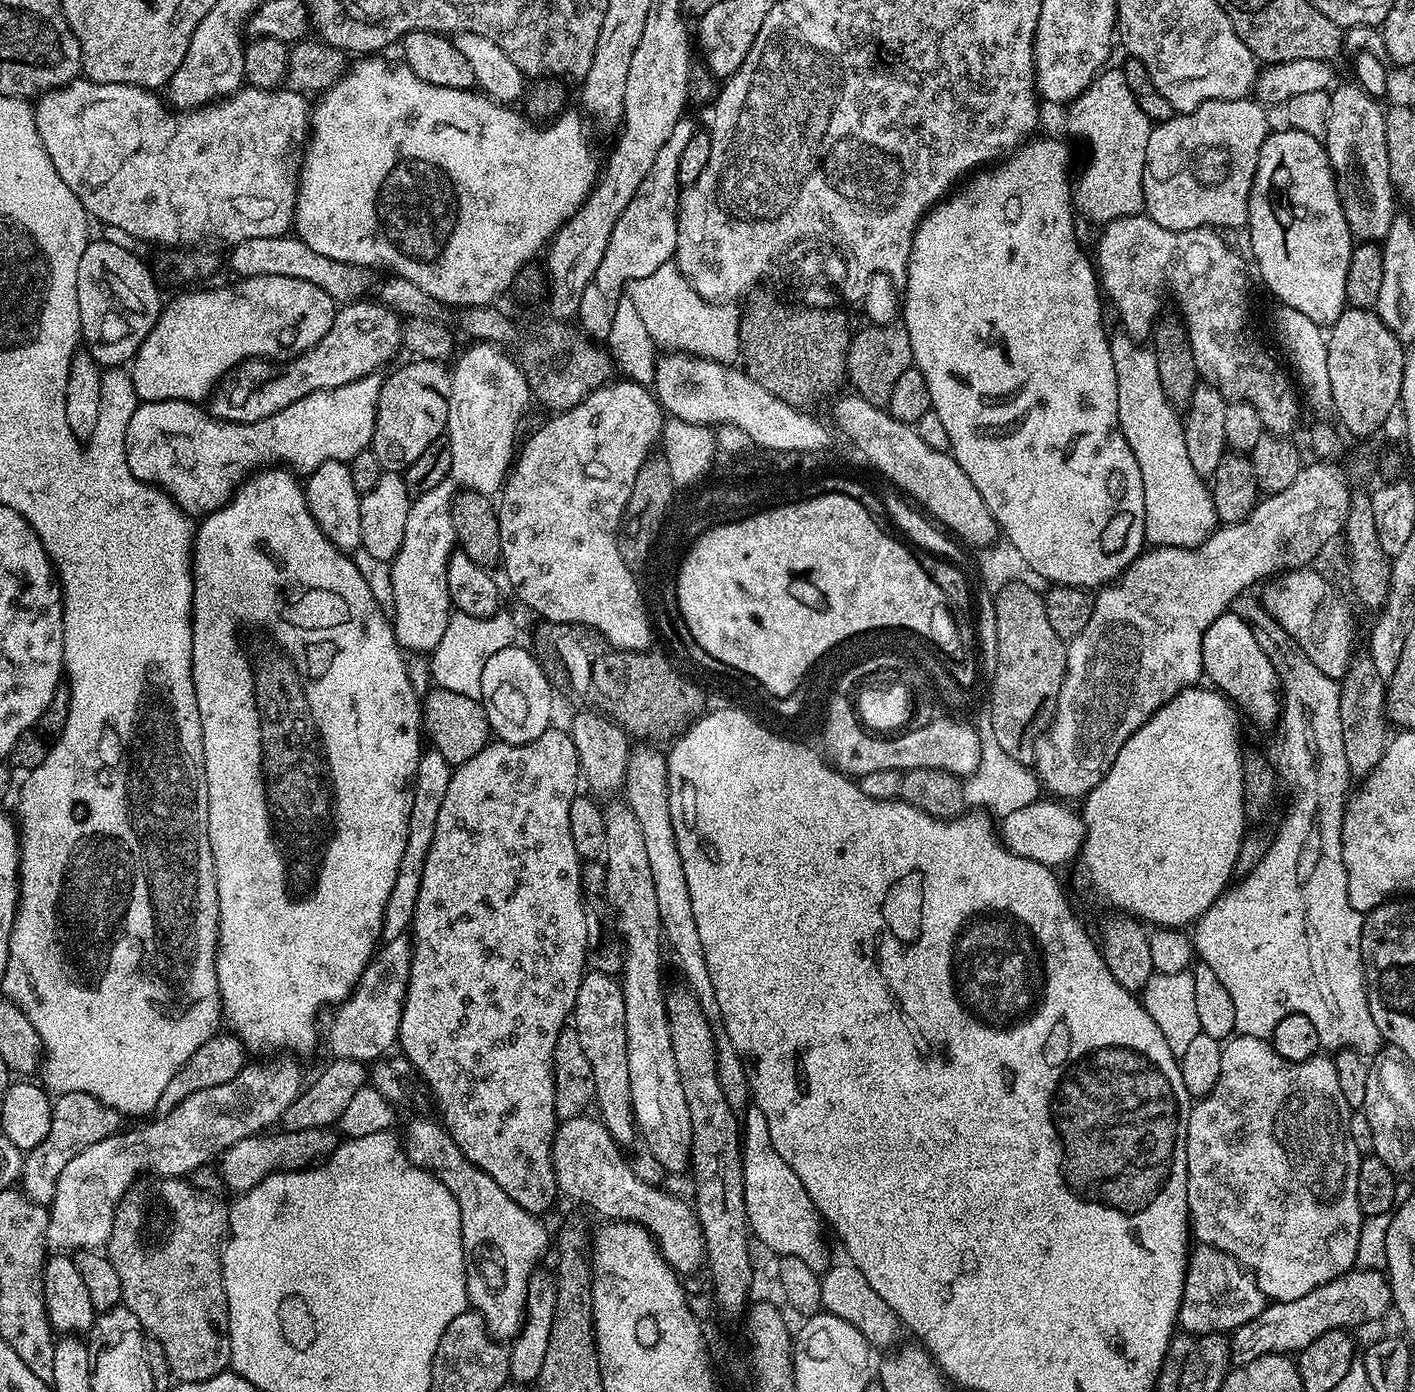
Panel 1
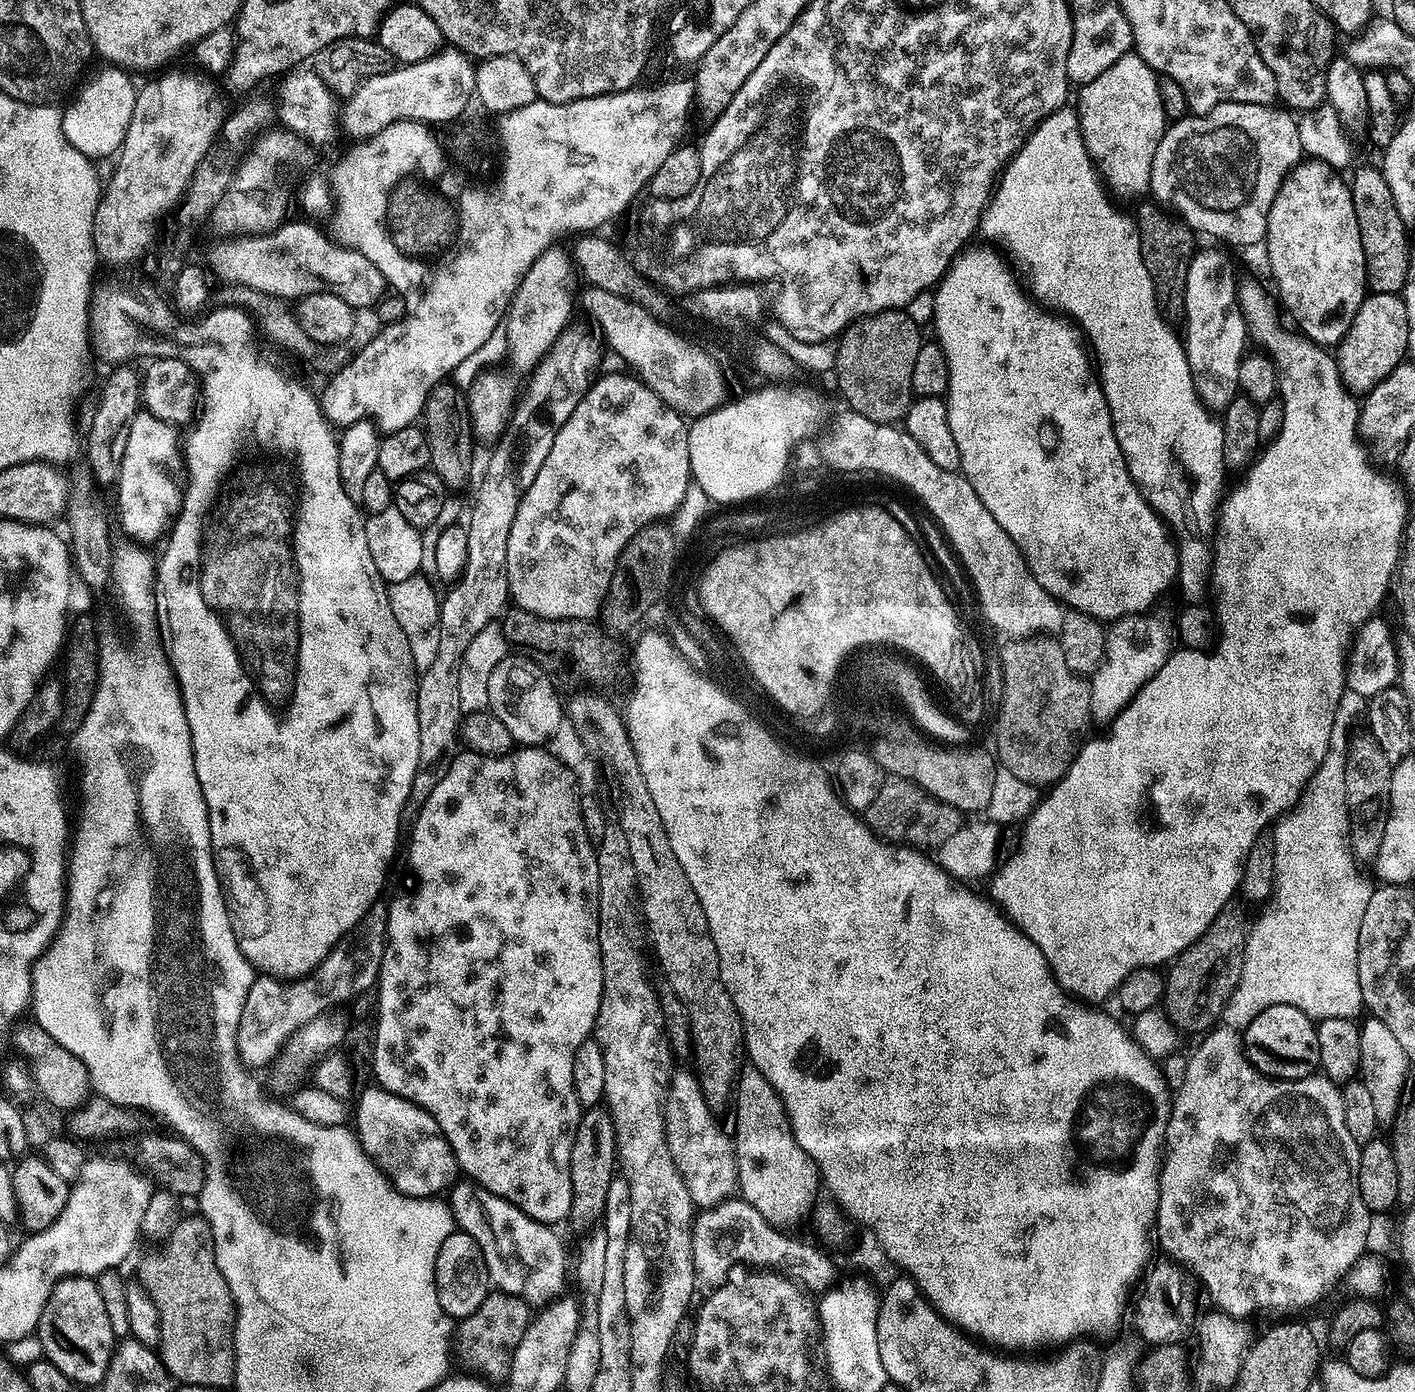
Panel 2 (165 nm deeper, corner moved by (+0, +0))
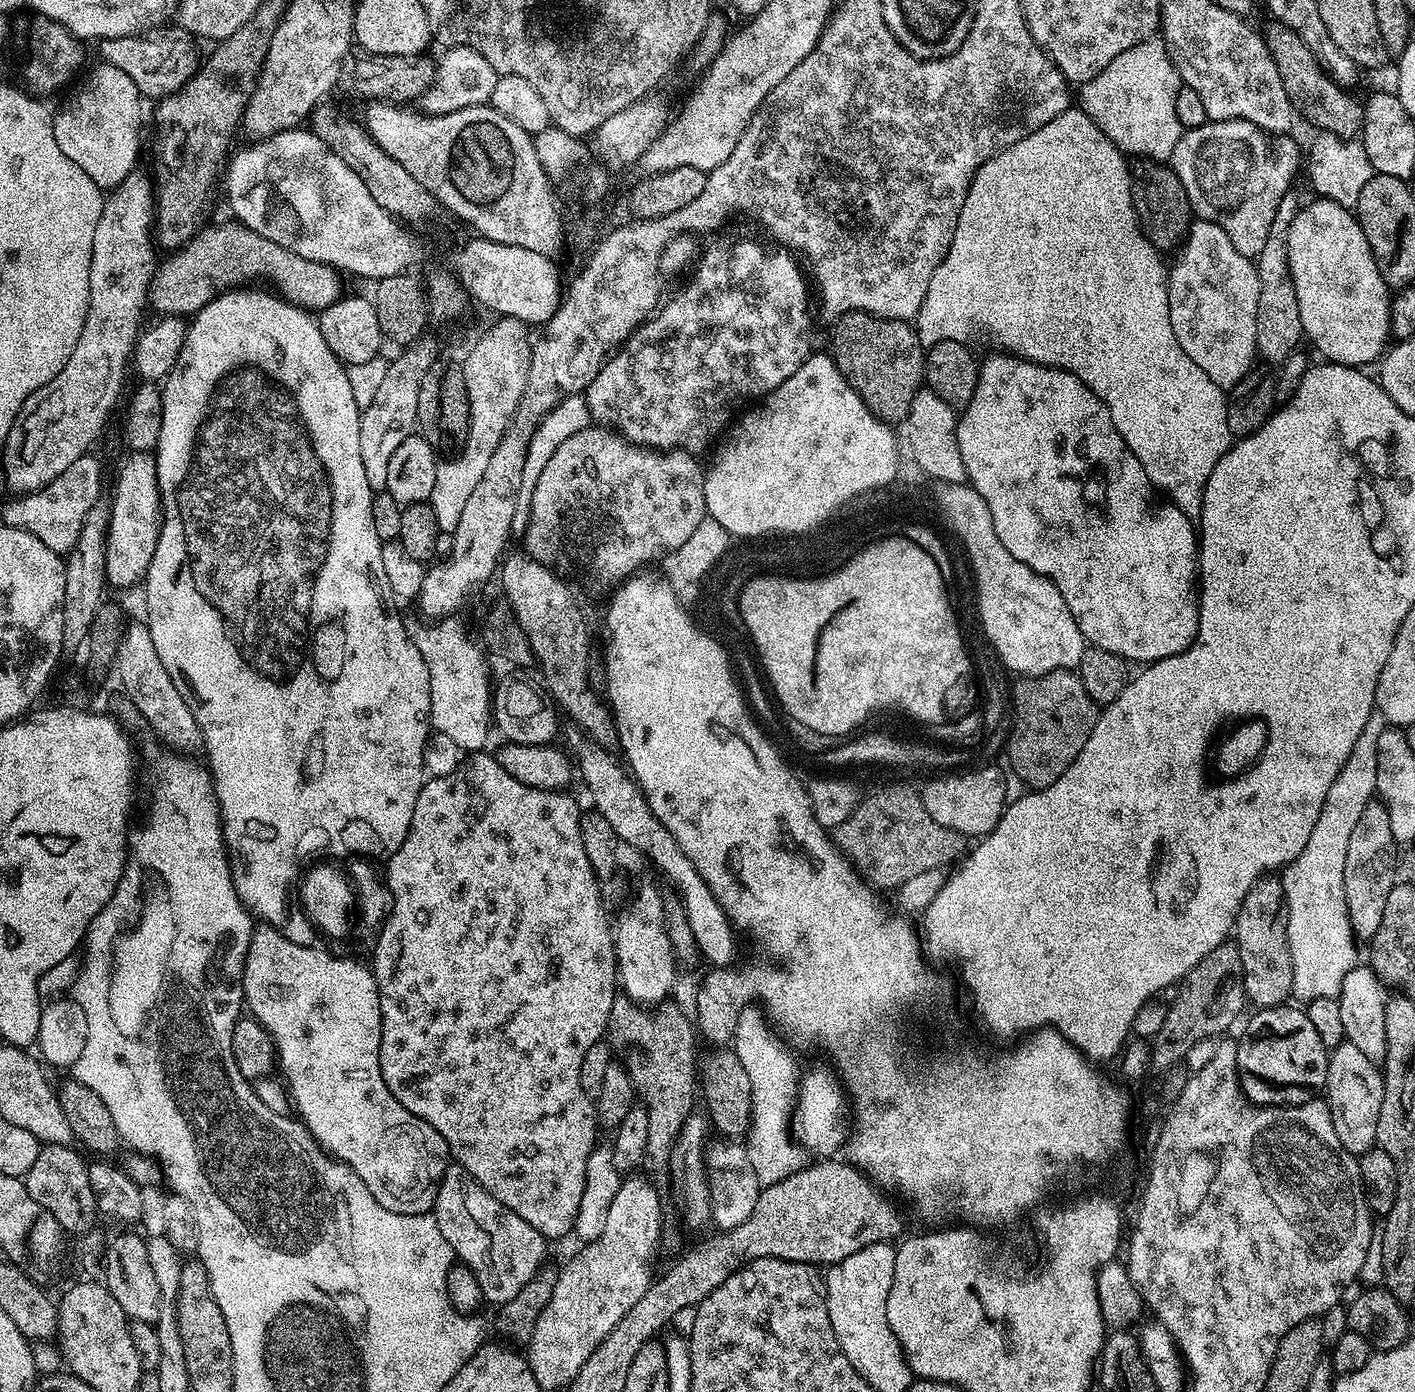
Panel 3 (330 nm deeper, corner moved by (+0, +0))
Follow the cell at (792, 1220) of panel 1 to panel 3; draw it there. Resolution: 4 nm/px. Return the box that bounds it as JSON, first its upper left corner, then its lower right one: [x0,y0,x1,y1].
[730,1004,809,1186]

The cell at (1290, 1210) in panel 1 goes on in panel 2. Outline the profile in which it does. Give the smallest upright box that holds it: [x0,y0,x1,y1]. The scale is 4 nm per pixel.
[1154,1026,1373,1318]

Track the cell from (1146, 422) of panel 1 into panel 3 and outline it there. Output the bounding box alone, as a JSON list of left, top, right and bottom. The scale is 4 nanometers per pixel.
[914,106,1234,518]

